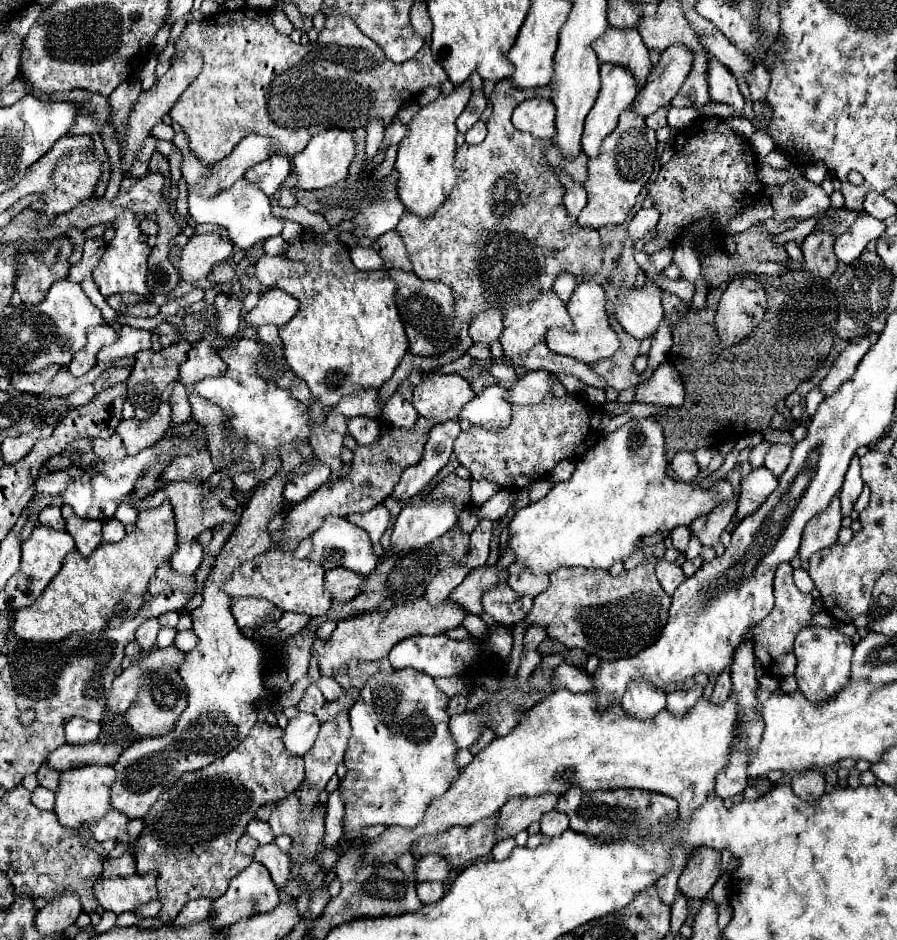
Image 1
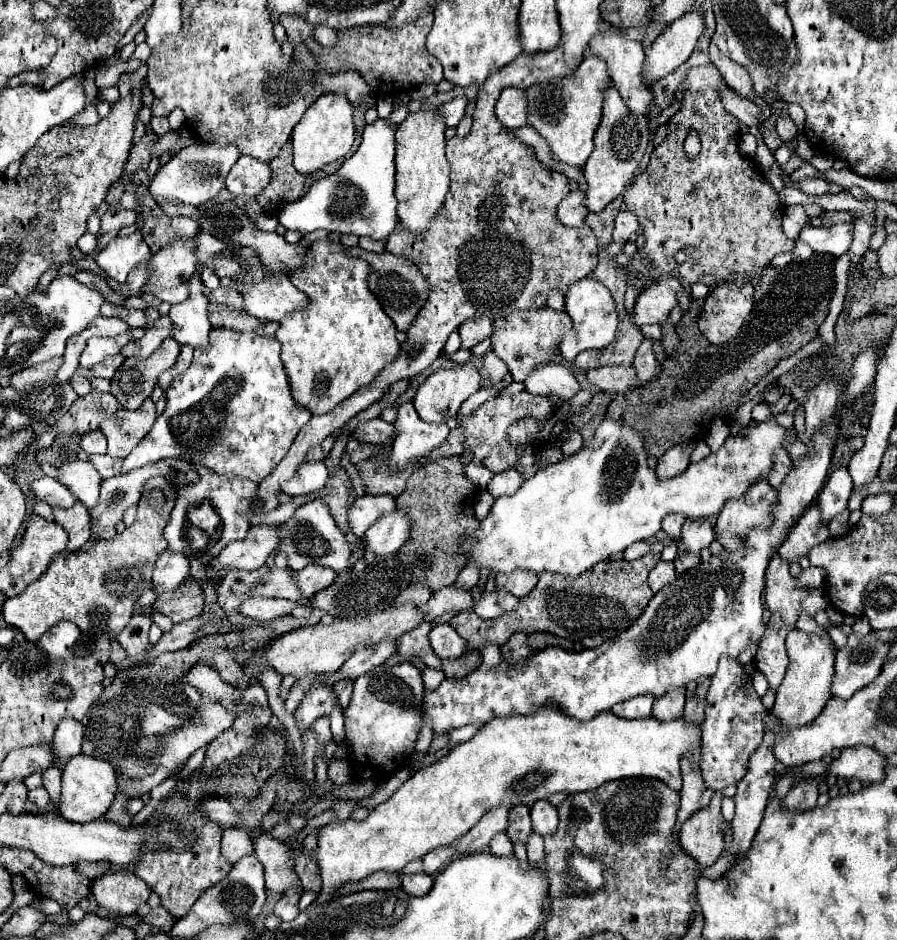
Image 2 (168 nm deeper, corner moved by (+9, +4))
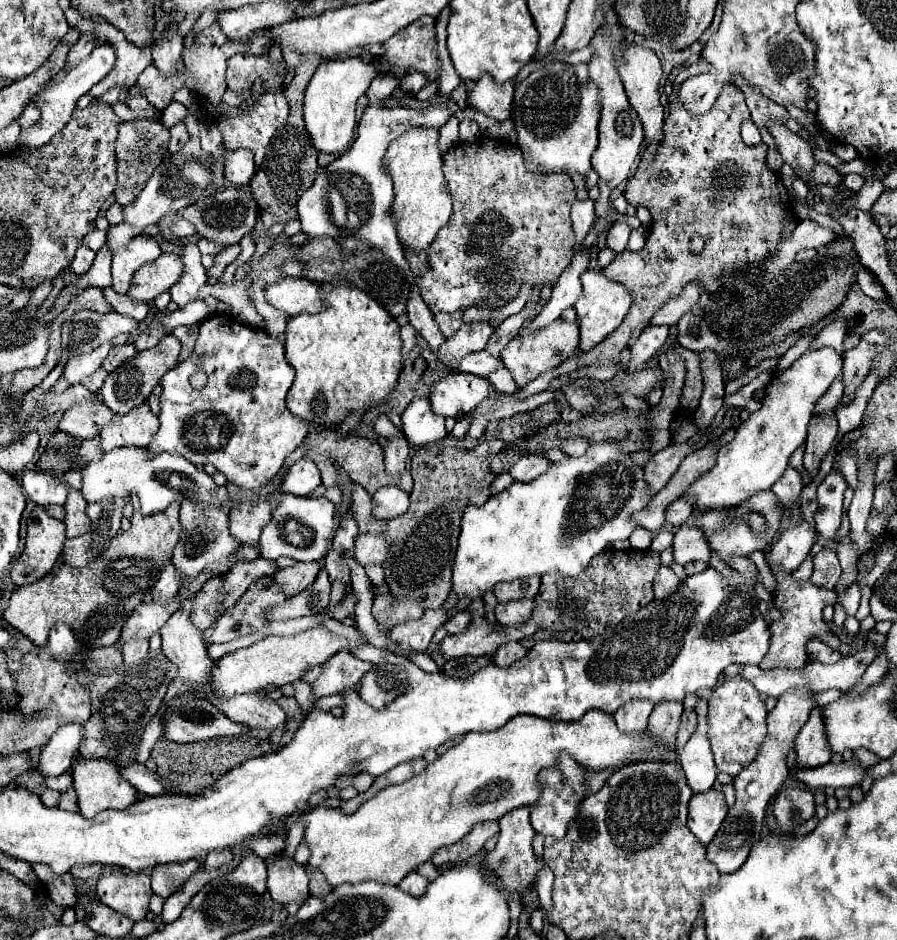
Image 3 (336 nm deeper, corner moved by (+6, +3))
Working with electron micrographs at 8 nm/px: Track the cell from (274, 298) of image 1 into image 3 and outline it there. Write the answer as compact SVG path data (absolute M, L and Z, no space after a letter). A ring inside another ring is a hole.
M284 277L282 281L268 285L264 295L272 307L284 311L288 317L294 317L298 313L316 313L322 309L318 289L318 283L310 283L308 279Z

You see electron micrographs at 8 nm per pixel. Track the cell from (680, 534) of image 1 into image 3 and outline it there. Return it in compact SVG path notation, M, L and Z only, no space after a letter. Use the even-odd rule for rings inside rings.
M678 497L674 503L668 505L666 509L666 521L670 525L684 525L688 521L688 517L692 515L692 503L686 497Z

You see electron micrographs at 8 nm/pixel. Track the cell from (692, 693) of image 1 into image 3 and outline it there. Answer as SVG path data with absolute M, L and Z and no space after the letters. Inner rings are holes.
M658 703L650 715L648 731L658 741L662 741L664 745L672 749L676 733L678 733L680 717L682 717L682 703Z

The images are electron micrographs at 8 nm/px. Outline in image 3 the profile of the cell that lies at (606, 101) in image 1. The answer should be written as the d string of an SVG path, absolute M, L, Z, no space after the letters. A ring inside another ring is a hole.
M552 61L532 71L514 93L512 121L518 129L520 147L548 171L578 171L586 175L592 169L590 157L598 147L598 95L600 91L592 83L586 63L568 65Z

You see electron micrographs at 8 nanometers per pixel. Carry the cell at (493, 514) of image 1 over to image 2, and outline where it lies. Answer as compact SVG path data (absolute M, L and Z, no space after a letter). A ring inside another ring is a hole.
M509 468L509 470L505 470L505 472L495 474L493 480L489 482L487 490L489 490L495 498L499 498L499 496L503 496L503 494L515 494L515 492L521 488L523 480L525 480L525 478L523 478L515 468Z

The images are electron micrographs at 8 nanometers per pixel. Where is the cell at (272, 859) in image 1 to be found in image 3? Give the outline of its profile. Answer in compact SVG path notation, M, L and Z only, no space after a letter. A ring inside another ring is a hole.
M278 855L268 863L268 891L276 903L290 903L296 899L308 899L308 877L302 865L292 857Z

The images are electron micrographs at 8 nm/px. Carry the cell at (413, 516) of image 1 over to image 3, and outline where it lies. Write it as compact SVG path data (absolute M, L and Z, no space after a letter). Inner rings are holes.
M372 533L358 535L356 549L354 549L354 559L360 565L384 563L388 555L390 555L390 543L386 543L384 535L372 535Z

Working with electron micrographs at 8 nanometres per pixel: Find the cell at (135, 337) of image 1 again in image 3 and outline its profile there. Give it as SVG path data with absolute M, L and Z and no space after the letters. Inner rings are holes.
M104 343L104 345L100 345L98 349L94 349L88 355L74 355L74 357L70 357L68 363L66 363L66 369L64 369L64 377L72 385L80 383L82 377L88 377L96 369L100 369L100 365L106 359L106 355L108 355L110 349L112 349L112 343Z

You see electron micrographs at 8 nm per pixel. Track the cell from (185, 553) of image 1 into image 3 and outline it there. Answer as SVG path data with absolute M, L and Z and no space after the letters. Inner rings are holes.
M166 563L160 571L158 583L152 589L154 601L166 601L166 599L174 597L180 591L180 585L182 585L180 571L174 567L174 563Z

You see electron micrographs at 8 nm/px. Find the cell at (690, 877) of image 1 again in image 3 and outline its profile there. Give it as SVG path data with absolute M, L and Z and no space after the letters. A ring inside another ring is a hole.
M706 791L700 795L692 795L688 807L688 829L696 835L696 839L708 847L718 833L724 817L728 813L722 791Z

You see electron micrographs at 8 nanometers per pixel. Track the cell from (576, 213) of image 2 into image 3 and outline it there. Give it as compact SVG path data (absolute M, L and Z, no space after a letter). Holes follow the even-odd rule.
M592 199L574 201L574 205L572 205L572 225L574 225L574 233L576 233L578 241L582 241L588 235L592 223L594 223L594 201Z

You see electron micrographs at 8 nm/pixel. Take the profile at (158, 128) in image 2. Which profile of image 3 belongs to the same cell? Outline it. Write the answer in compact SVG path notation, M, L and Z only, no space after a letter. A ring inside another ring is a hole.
M172 101L170 107L166 107L162 111L162 119L160 121L164 123L164 127L172 129L176 123L184 121L184 117L186 117L186 107L182 103L178 103L178 101Z

